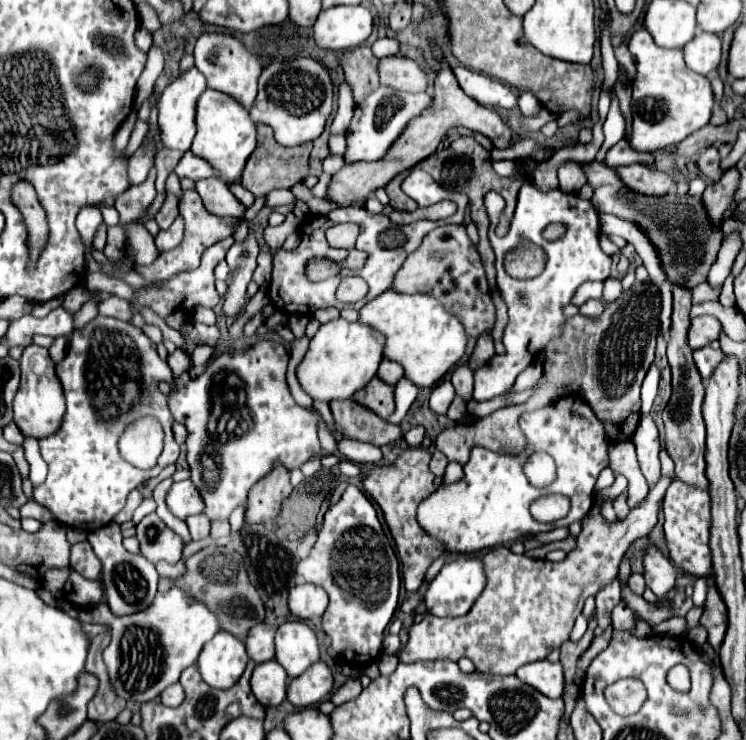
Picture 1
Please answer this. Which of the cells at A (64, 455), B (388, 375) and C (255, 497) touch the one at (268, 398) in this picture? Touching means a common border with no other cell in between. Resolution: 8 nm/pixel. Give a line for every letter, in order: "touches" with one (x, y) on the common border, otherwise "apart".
A: touches (168, 400)
B: apart
C: touches (264, 475)

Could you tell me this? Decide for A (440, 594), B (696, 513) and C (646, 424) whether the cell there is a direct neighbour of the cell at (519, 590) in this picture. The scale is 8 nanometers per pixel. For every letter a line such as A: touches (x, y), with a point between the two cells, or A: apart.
A: touches (473, 602)
B: touches (664, 492)
C: touches (656, 483)

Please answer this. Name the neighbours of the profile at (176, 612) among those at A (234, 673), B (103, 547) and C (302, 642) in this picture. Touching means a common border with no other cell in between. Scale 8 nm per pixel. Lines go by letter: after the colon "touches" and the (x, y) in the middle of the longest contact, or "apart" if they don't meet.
A: touches (203, 645)
B: touches (132, 613)
C: apart

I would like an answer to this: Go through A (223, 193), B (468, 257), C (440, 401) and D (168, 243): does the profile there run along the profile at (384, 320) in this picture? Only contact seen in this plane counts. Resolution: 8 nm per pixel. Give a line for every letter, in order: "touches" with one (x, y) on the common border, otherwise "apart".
A: apart
B: touches (440, 306)
C: touches (437, 382)
D: apart

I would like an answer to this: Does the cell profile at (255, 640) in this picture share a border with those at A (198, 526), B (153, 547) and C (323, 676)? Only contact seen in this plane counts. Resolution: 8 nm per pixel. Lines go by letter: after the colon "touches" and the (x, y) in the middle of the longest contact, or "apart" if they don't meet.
A: apart
B: apart
C: apart

